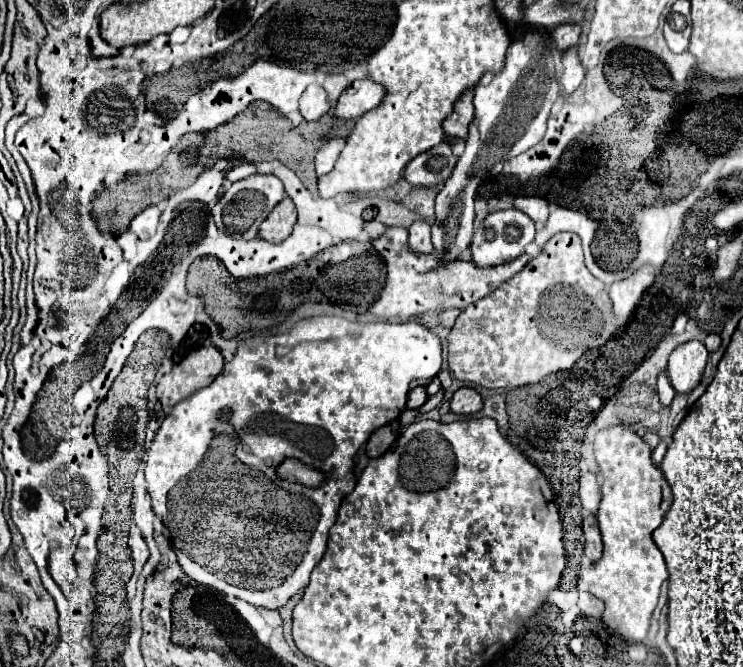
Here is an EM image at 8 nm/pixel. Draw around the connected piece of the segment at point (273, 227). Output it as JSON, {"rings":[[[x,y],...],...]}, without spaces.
{"rings":[[[284,198],[260,224],[260,236],[268,242],[282,242],[290,236],[294,224],[296,224],[296,208],[290,198]]]}

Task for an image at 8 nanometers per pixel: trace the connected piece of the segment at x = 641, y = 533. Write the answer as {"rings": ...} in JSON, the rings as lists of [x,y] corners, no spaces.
{"rings":[[[626,426],[600,430],[594,440],[594,452],[604,476],[602,502],[596,514],[604,540],[604,554],[598,562],[580,572],[578,588],[604,602],[602,622],[610,630],[626,640],[642,642],[658,604],[660,586],[668,578],[664,556],[656,548],[652,532],[662,524],[672,504],[672,492],[662,470],[652,464],[650,446],[634,430]]]}

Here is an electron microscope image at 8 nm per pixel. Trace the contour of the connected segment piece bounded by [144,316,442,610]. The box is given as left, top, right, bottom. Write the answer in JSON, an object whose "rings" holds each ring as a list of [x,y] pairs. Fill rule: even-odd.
{"rings":[[[310,316],[294,324],[284,334],[276,336],[252,336],[238,342],[238,350],[230,362],[224,364],[224,370],[214,378],[214,382],[186,400],[178,402],[172,412],[164,418],[160,424],[160,430],[156,432],[152,446],[148,450],[146,460],[146,482],[148,482],[148,494],[152,498],[154,512],[162,518],[164,526],[170,530],[170,542],[178,556],[178,564],[184,568],[184,572],[194,578],[200,584],[206,584],[222,594],[236,596],[240,600],[246,600],[252,606],[278,610],[282,608],[298,590],[306,588],[310,572],[314,566],[322,560],[328,544],[328,530],[336,522],[336,514],[340,508],[342,498],[356,486],[354,466],[356,466],[356,452],[358,448],[368,442],[370,434],[394,420],[402,414],[406,408],[406,394],[412,380],[430,380],[434,378],[442,368],[442,344],[438,334],[430,332],[422,322],[408,320],[408,322],[372,322],[372,324],[360,324],[360,322],[348,322],[338,316]],[[286,458],[298,458],[304,464],[310,464],[312,468],[328,474],[326,482],[320,488],[306,488],[302,484],[288,484],[280,482],[276,476],[276,468]]]}

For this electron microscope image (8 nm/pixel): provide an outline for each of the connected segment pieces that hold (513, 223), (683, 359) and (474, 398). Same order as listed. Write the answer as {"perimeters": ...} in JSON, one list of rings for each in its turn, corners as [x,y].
{"perimeters":[[[[510,208],[510,210],[498,210],[492,212],[484,218],[482,226],[474,232],[474,240],[470,244],[470,252],[472,252],[472,262],[480,268],[484,266],[498,266],[504,264],[508,260],[514,260],[516,256],[520,256],[526,248],[526,244],[530,244],[534,240],[534,222],[520,210]]],[[[690,340],[678,346],[668,360],[668,378],[676,392],[692,392],[702,374],[708,360],[708,350],[700,340]]],[[[460,388],[454,392],[450,400],[450,410],[454,414],[476,414],[482,410],[482,398],[476,390],[472,388]]]]}

